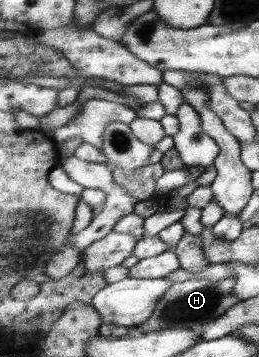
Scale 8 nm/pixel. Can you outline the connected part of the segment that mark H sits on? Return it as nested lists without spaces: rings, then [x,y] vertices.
[[[235,277],[219,280],[193,279],[185,282],[175,283],[159,301],[157,308],[153,311],[150,319],[141,325],[140,330],[144,333],[163,330],[164,328],[193,328],[198,333],[203,332],[204,325],[223,316],[234,304],[240,302],[235,294]]]

